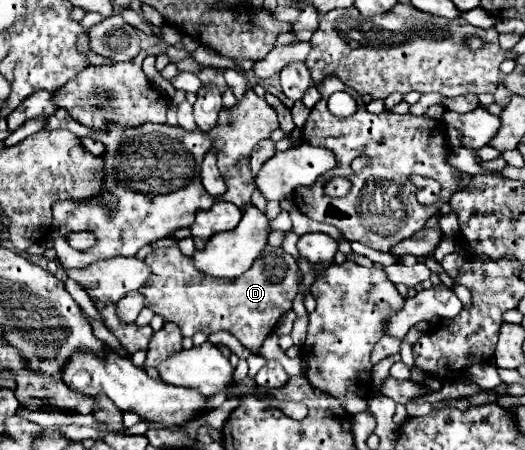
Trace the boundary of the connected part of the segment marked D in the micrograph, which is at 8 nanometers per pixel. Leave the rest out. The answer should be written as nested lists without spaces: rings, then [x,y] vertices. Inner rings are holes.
[[[164,247],[156,249],[146,257],[146,263],[152,269],[152,275],[140,287],[140,293],[146,297],[146,305],[164,319],[176,323],[182,329],[184,337],[192,337],[196,331],[202,331],[206,335],[216,331],[230,331],[250,353],[258,353],[262,347],[262,341],[276,329],[278,321],[292,309],[292,301],[298,293],[298,265],[296,259],[286,253],[280,247],[266,247],[254,265],[240,275],[238,279],[218,279],[218,277],[204,277],[196,265],[192,265],[192,257],[186,257],[180,253],[178,247]]]

